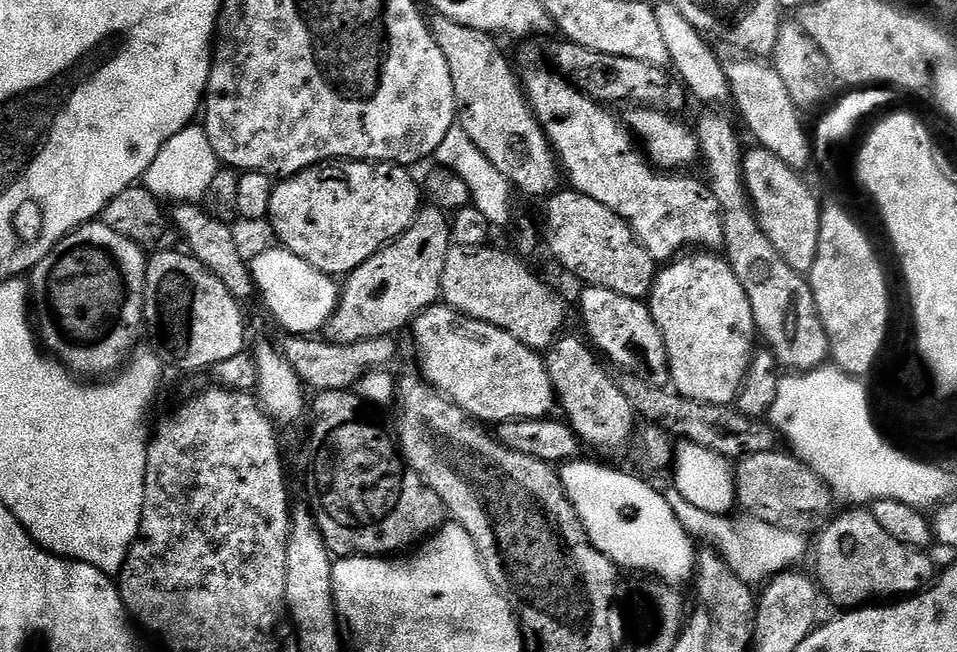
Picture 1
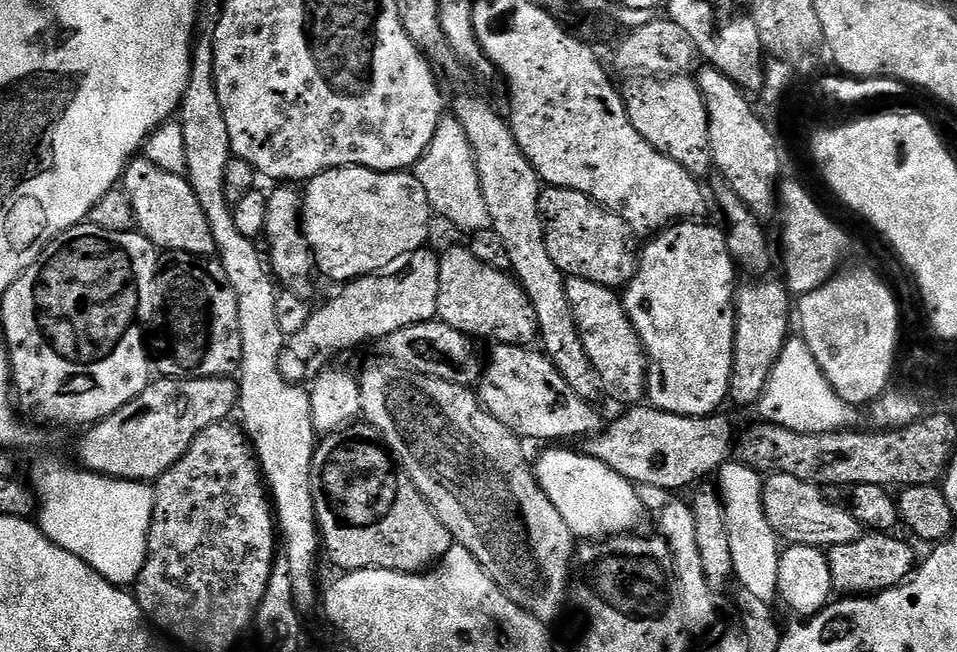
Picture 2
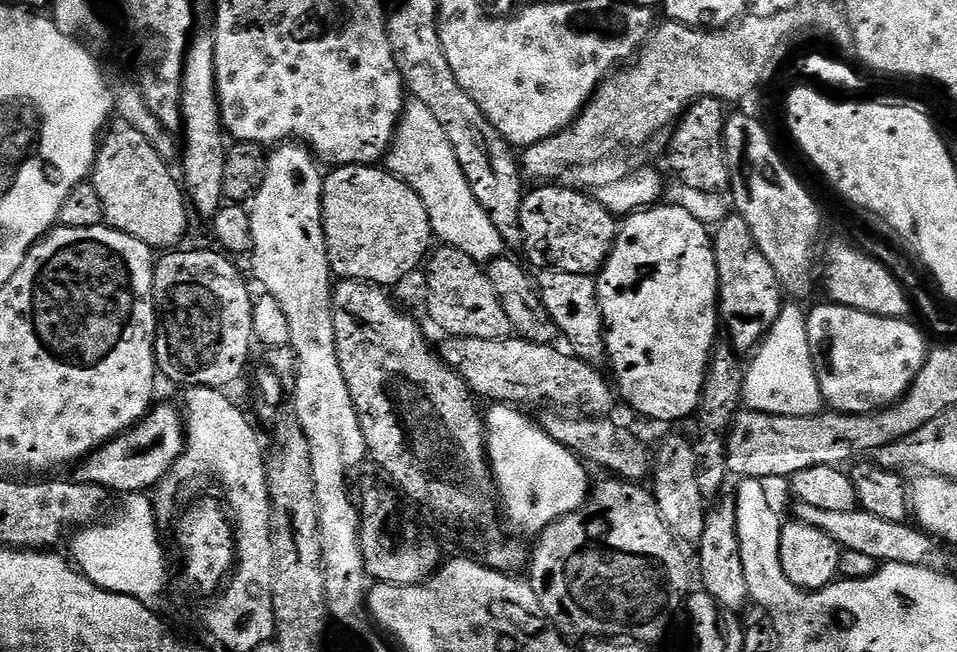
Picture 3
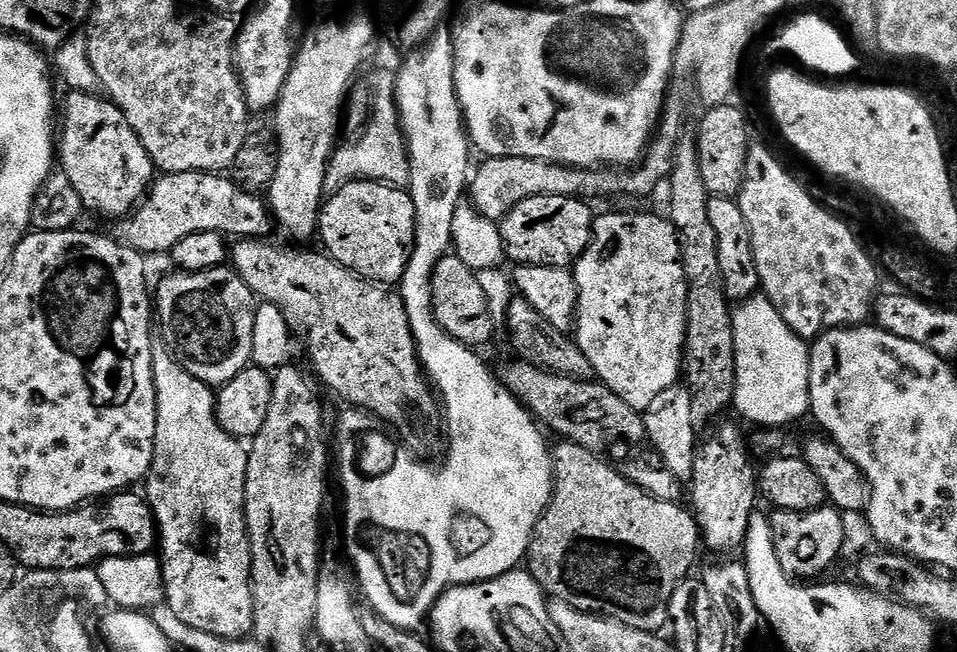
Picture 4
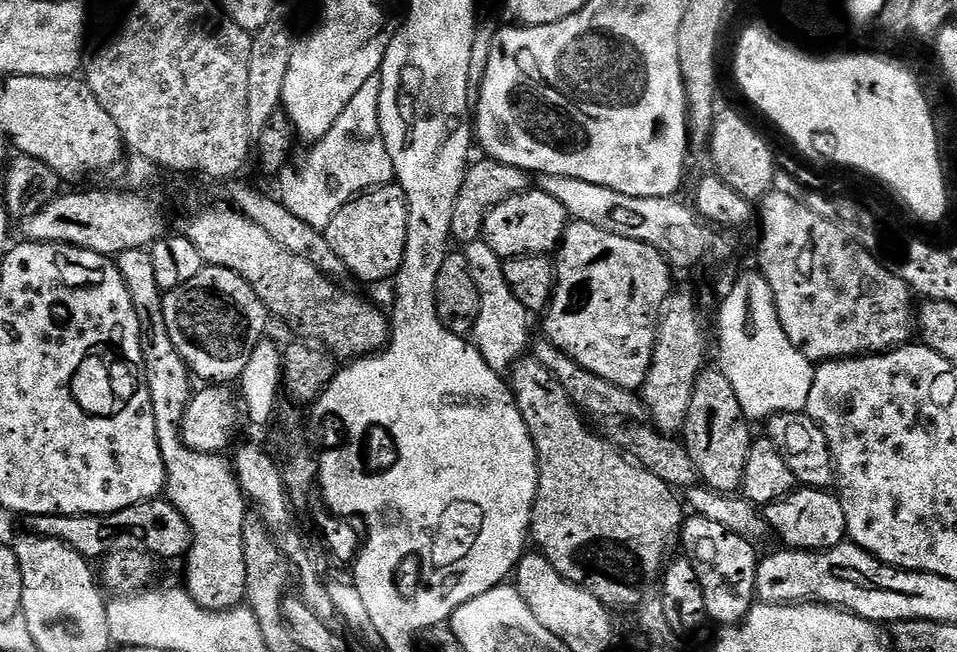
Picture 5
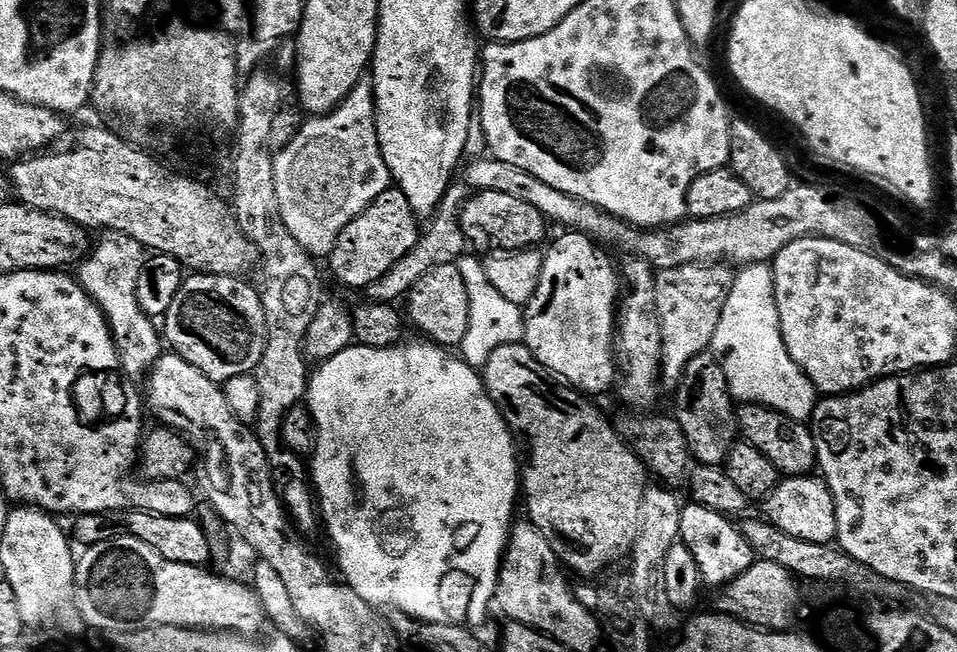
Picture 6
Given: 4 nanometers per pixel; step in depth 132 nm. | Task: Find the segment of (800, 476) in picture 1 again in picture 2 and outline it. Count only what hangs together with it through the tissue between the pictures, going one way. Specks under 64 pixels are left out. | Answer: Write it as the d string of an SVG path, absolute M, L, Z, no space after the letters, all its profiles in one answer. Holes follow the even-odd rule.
M773 472L763 481L764 513L773 532L788 544L805 544L827 549L834 544L854 542L862 534L858 518L847 507L835 504L824 496L825 489L818 484L802 482L785 472Z

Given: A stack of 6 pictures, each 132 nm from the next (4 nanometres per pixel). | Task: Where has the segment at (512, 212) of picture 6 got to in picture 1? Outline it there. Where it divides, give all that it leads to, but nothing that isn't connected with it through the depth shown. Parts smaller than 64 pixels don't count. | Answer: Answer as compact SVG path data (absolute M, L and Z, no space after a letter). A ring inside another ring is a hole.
M561 190L547 197L546 204L548 209L544 212L544 228L542 224L542 236L546 241L546 248L552 251L552 256L569 272L572 276L577 276L580 280L585 280L585 285L593 288L605 288L606 290L614 290L614 294L622 294L626 298L634 298L635 300L644 300L648 293L652 291L652 283L656 281L656 273L658 271L657 261L650 258L650 254L646 254L646 250L636 241L636 236L632 232L632 227L624 221L618 214L614 214L614 210L610 210L606 206L602 206L602 202L594 202L594 198L583 196L581 192L575 190Z

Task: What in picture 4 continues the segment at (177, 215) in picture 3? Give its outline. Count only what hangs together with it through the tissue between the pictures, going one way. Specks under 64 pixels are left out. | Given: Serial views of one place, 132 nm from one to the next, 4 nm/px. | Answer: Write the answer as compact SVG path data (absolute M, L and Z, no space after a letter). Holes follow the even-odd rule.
M91 92L67 93L68 97L62 100L62 116L64 112L64 125L58 128L58 168L78 190L78 198L82 198L85 209L89 213L97 212L111 222L127 218L136 211L136 205L148 195L152 187L157 168L152 165L150 154L146 154L146 146L134 134L134 126L126 122L126 114L118 110L118 106L100 94Z

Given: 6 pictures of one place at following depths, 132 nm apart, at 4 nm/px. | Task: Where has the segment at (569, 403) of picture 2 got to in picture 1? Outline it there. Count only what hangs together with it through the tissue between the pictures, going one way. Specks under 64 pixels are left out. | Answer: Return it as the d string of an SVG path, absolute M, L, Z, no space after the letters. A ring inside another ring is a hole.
M437 302L416 316L410 325L411 332L416 343L416 360L420 363L419 375L473 420L488 426L499 426L507 420L542 420L553 415L552 407L555 409L558 401L545 357L506 334L506 330L498 330L498 326L490 326L449 308L443 302Z

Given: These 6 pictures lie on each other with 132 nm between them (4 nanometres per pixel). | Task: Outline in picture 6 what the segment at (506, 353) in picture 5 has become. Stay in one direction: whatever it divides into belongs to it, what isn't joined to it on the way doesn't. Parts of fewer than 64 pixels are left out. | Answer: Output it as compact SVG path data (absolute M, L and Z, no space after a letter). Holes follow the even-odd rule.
M466 252L456 261L462 278L466 281L467 294L470 299L470 327L460 347L461 359L471 368L482 370L489 361L490 354L499 346L521 343L524 338L525 326L523 309L516 303L507 301L505 297L486 275L483 261L473 253Z

